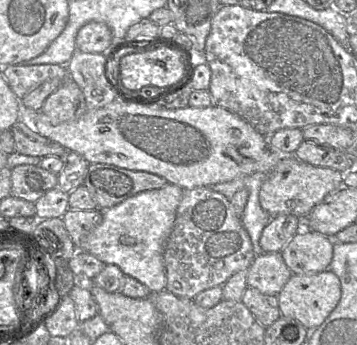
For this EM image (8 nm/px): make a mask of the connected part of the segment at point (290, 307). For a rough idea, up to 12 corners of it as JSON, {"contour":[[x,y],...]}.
{"contour":[[329,269],[292,273],[277,297],[282,316],[317,328],[340,301]]}

